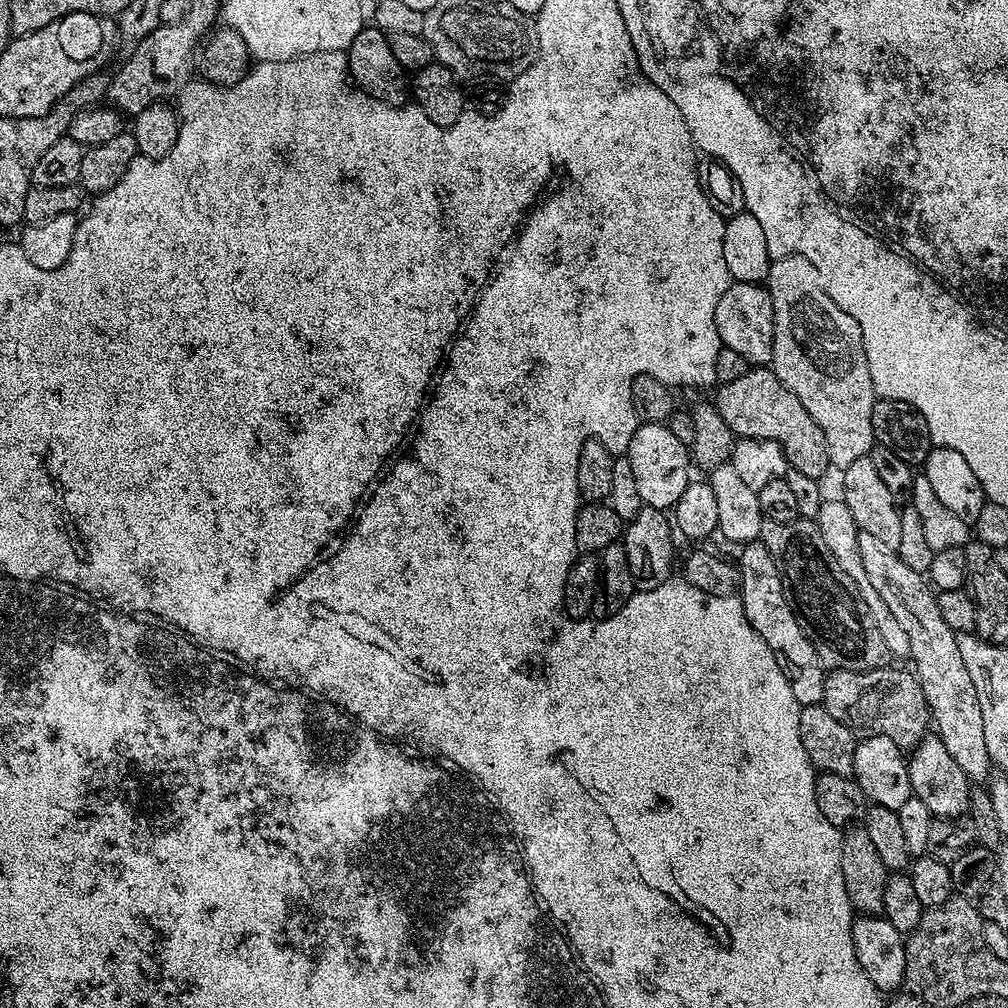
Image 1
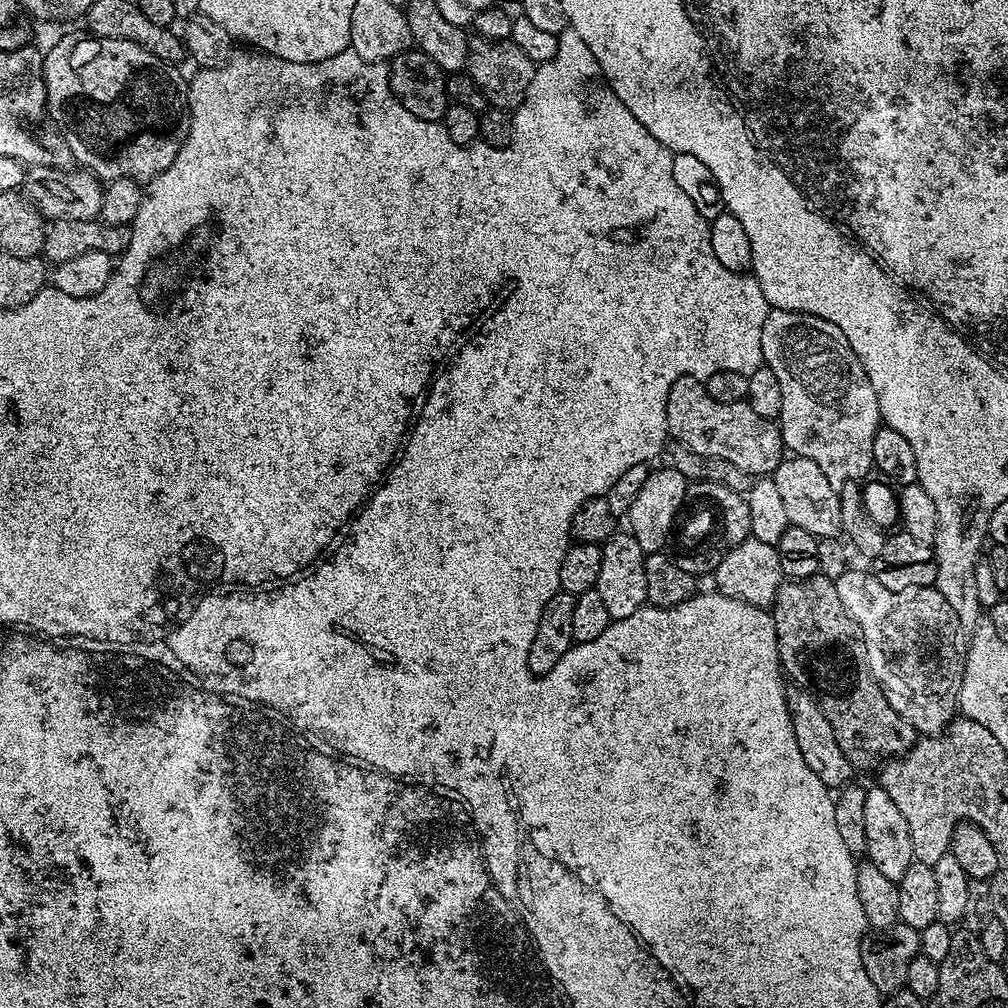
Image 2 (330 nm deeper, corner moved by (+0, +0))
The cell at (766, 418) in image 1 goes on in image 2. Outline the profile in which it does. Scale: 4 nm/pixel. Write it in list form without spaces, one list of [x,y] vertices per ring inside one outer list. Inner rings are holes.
[[[694,376],[678,378],[674,386],[670,386],[670,394],[666,398],[666,426],[669,437],[675,443],[686,446],[701,458],[726,458],[726,462],[734,462],[734,466],[746,470],[746,474],[754,478],[767,477],[786,459],[784,439],[776,420],[767,420],[762,418],[762,414],[754,414],[754,410],[750,410],[750,406],[743,400],[714,402],[703,383]]]

